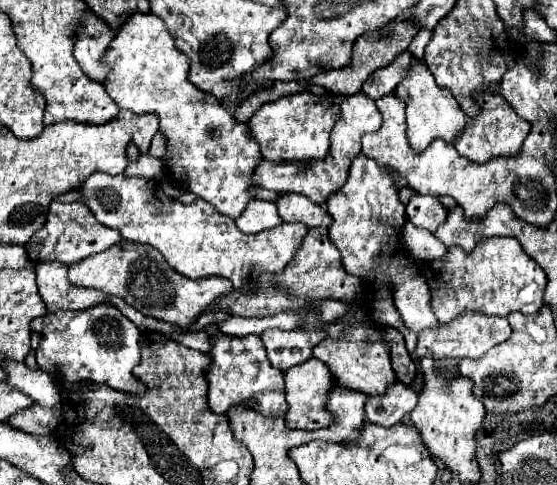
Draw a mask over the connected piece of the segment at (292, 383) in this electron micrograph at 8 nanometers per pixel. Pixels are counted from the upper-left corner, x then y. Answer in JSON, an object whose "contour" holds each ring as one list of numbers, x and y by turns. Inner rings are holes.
{"contour":[[308,359,300,367,292,367,292,371,284,371,284,381,286,381,286,401,288,401,288,411,284,419,288,427,312,431,332,423,332,415,326,413,324,405,326,405,328,391,334,387,334,381,330,369,322,361]]}

